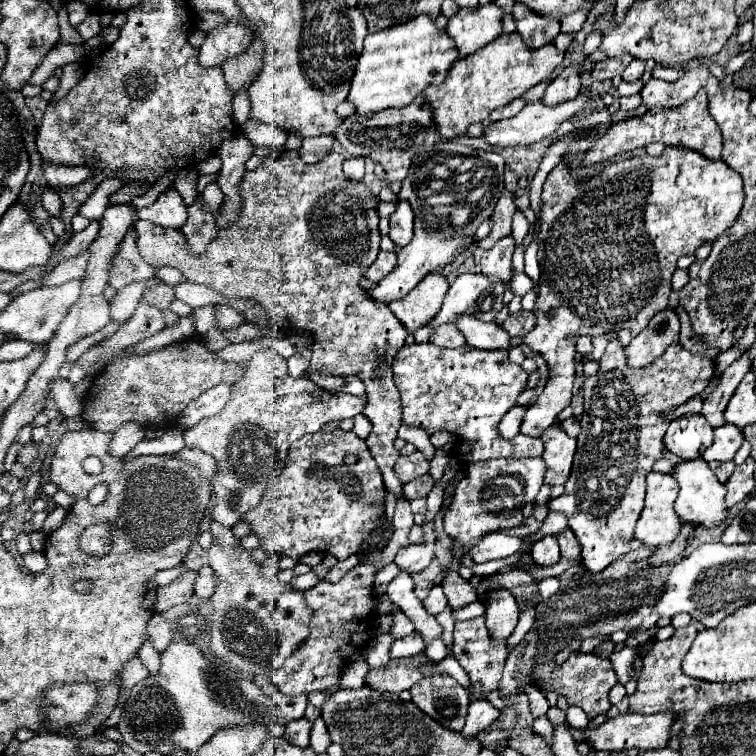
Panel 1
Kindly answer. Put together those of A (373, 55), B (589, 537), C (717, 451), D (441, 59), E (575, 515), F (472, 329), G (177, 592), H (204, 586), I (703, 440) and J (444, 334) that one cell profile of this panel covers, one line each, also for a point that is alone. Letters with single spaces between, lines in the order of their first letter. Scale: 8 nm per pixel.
A D
B E
C
F
G
H
I
J

